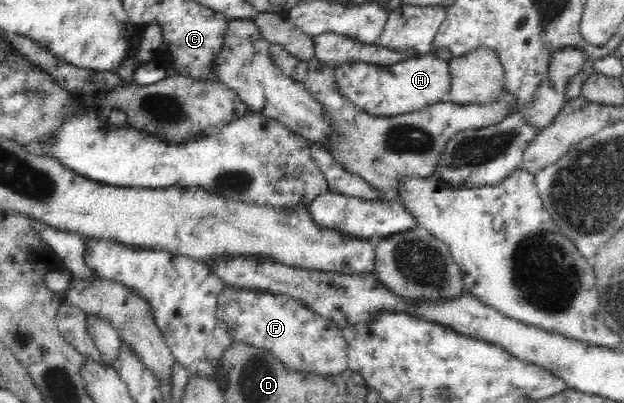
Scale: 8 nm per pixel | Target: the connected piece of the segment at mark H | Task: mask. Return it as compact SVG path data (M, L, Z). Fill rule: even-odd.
M432 53L418 55L391 66L343 63L334 69L334 79L339 92L358 109L380 117L394 117L434 105L445 100L450 89L448 61Z

